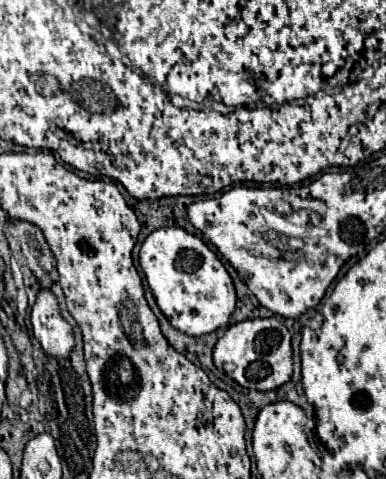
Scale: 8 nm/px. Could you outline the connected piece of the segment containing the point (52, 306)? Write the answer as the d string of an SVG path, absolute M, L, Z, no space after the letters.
M44 289L32 307L32 327L42 349L52 357L68 357L74 345L72 327L60 315L56 297Z

